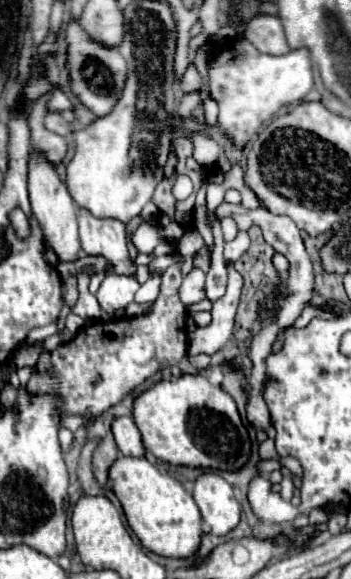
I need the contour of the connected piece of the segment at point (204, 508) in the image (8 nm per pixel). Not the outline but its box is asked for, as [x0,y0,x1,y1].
[192,469,240,535]

